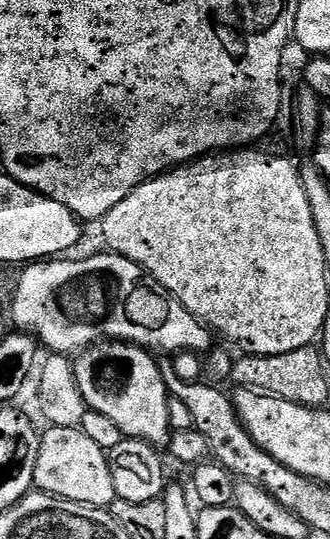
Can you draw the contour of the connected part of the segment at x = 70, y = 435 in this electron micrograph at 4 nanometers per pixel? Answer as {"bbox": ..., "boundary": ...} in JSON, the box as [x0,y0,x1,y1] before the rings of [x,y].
{"bbox":[34,426,115,509],"boundary":[[[49,426],[40,435],[42,444],[38,450],[34,487],[39,492],[54,495],[58,499],[67,499],[86,509],[106,509],[110,502],[115,502],[114,482],[110,472],[110,460],[107,452],[91,441],[77,427]]]}

